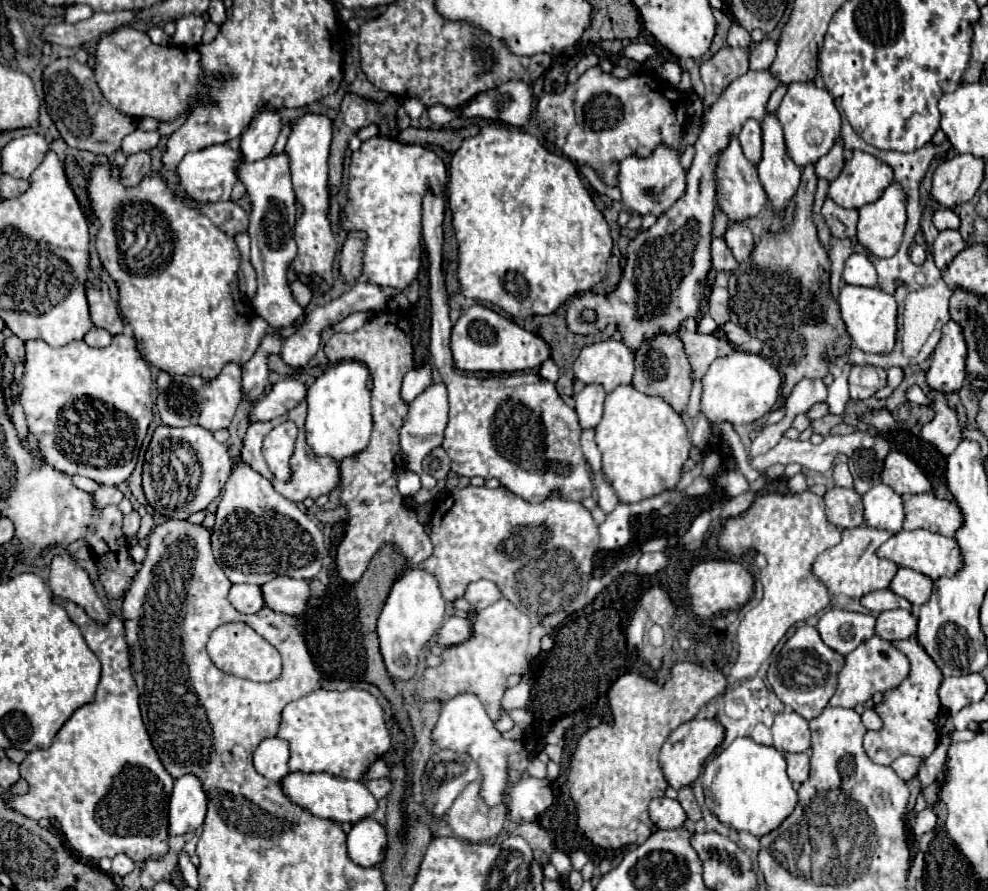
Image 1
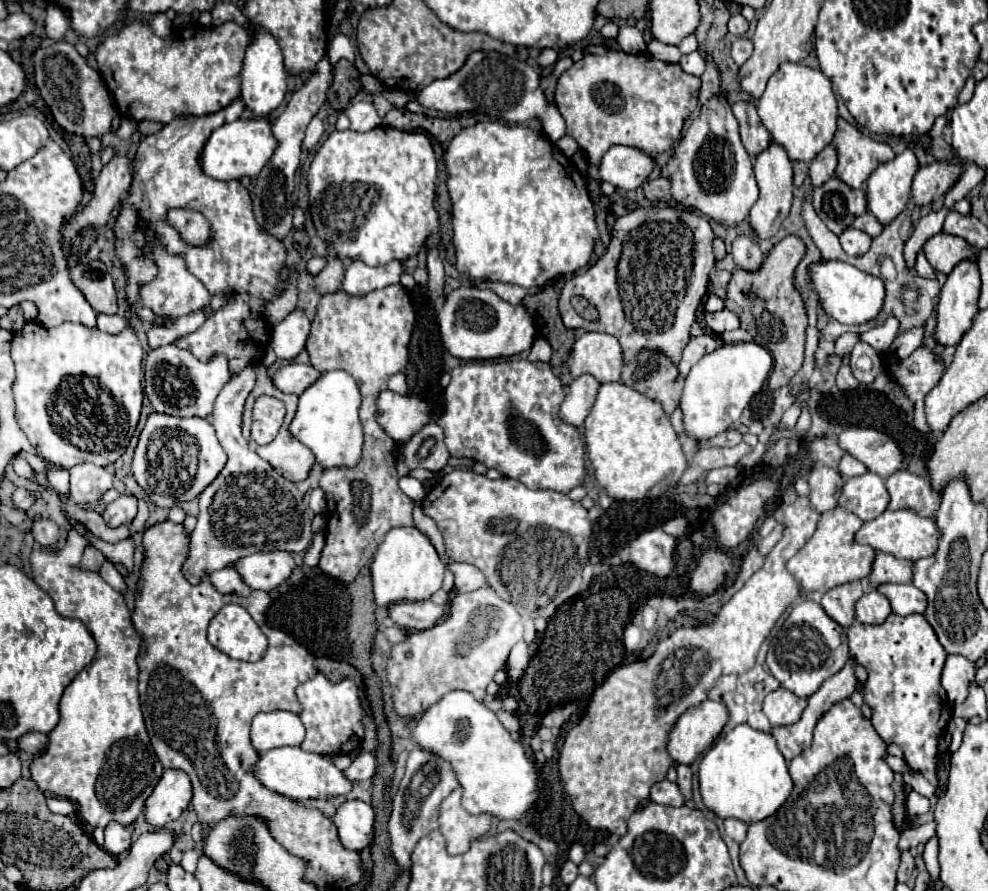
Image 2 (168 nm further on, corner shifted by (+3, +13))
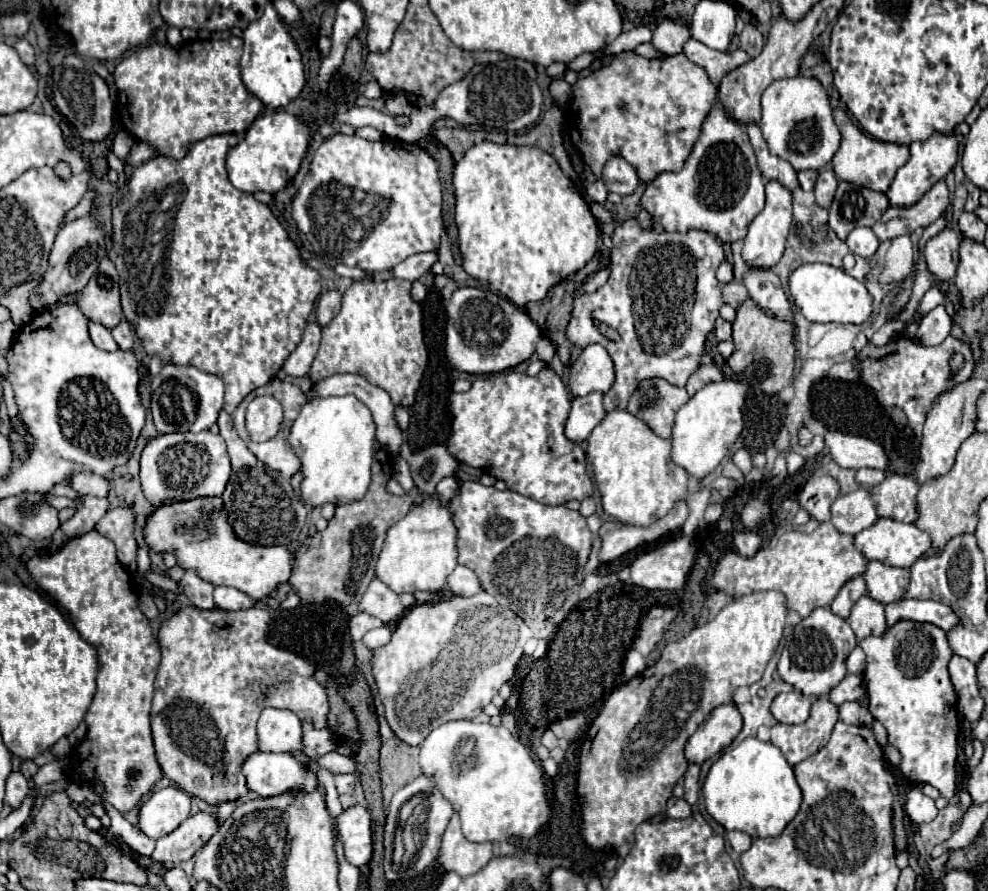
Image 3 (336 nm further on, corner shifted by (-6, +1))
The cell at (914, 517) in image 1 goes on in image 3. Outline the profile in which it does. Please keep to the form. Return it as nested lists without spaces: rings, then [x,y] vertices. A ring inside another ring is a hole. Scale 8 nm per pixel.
[[[897,473],[887,475],[883,483],[871,489],[879,515],[903,523],[913,523],[919,517],[915,503],[917,491],[919,491],[919,483],[915,483],[913,477],[905,477]]]

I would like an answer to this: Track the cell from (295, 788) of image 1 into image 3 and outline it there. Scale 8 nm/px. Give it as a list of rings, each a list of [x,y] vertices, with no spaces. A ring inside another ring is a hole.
[[[253,753],[243,763],[247,787],[261,797],[275,797],[287,791],[315,791],[317,775],[289,753]]]

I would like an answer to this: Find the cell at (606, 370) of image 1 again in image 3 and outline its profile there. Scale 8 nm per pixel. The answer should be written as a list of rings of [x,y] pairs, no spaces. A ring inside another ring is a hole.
[[[589,345],[577,357],[569,371],[569,389],[575,397],[589,395],[593,391],[607,393],[615,383],[615,365],[603,345]]]

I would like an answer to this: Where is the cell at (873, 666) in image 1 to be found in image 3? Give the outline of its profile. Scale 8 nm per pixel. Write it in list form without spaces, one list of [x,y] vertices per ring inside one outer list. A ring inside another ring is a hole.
[[[819,697],[811,707],[811,715],[801,725],[777,723],[771,729],[771,743],[781,749],[789,765],[797,765],[809,759],[827,745],[835,723],[839,721],[839,705],[831,703],[829,697]]]

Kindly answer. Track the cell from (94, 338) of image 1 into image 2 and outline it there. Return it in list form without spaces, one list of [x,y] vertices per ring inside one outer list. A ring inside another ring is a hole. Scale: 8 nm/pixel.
[[[98,315],[98,329],[104,333],[118,335],[126,327],[126,321],[120,315]]]

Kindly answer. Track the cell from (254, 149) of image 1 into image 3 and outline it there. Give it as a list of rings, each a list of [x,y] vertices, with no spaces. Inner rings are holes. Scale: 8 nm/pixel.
[[[271,3],[265,7],[265,15],[255,23],[249,23],[249,27],[243,31],[243,41],[245,41],[245,49],[241,57],[241,79],[247,91],[255,95],[269,111],[283,109],[291,101],[295,101],[305,85],[303,61],[295,41],[285,31]]]

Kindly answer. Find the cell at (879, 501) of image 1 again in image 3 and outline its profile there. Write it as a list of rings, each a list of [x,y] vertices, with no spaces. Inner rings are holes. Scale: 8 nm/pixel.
[[[859,487],[853,493],[839,495],[831,505],[831,523],[841,533],[857,535],[859,531],[875,525],[879,513],[875,511],[875,501],[871,499],[871,491]]]

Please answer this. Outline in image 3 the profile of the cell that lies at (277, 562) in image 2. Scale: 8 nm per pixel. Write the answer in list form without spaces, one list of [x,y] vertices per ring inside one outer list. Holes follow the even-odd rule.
[[[221,497],[213,499],[195,499],[195,501],[183,501],[183,503],[171,503],[155,509],[153,517],[147,521],[145,527],[145,543],[155,549],[157,553],[163,551],[175,551],[177,563],[183,569],[193,569],[201,579],[213,583],[213,585],[229,585],[243,593],[247,593],[251,599],[261,601],[269,597],[279,585],[287,583],[291,577],[291,551],[287,547],[255,547],[235,537],[233,529],[229,527],[227,513],[223,509]]]

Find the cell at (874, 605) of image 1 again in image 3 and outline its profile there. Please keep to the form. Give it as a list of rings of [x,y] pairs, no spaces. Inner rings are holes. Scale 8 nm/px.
[[[899,599],[895,603],[885,605],[887,625],[895,625],[897,621],[917,621],[917,623],[933,623],[943,631],[949,631],[957,623],[957,615],[949,605],[939,601],[925,599]]]

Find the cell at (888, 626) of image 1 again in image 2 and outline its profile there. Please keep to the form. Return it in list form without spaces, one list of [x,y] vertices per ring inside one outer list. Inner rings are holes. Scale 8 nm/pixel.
[[[870,591],[870,593],[864,593],[856,601],[854,613],[856,613],[858,623],[862,623],[862,625],[880,625],[886,621],[886,617],[892,611],[890,611],[890,603],[884,595],[880,595],[878,591]]]

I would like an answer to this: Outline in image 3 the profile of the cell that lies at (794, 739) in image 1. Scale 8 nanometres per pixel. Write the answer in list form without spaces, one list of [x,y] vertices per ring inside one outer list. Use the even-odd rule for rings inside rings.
[[[791,691],[791,693],[781,693],[775,697],[773,705],[771,705],[771,713],[779,723],[785,725],[801,725],[807,721],[811,711],[811,701],[799,693],[799,691]]]

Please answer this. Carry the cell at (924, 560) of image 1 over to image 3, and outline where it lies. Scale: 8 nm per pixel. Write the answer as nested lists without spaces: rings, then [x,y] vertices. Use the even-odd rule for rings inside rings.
[[[881,517],[873,527],[855,535],[855,547],[867,559],[877,559],[877,561],[893,565],[893,567],[907,567],[909,569],[915,561],[919,561],[931,549],[931,537],[925,531],[917,529],[915,525]]]

